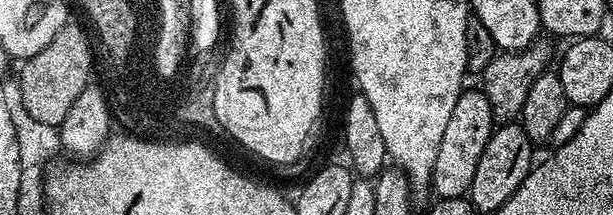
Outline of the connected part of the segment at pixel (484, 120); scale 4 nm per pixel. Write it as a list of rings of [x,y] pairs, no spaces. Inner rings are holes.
[[[463,89],[462,95],[456,100],[456,108],[452,108],[448,125],[444,128],[440,152],[436,152],[436,164],[430,177],[430,186],[438,198],[461,198],[469,191],[472,176],[476,176],[476,164],[480,164],[480,152],[484,152],[484,144],[488,144],[495,129],[492,108],[481,89]]]

